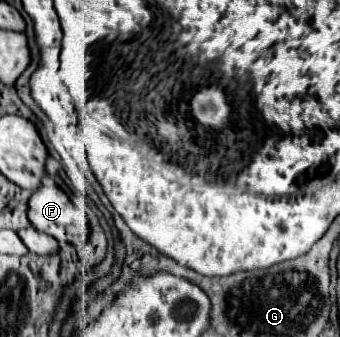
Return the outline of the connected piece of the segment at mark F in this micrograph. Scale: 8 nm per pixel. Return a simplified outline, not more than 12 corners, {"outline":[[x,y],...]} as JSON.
{"outline":[[40,186],[28,218],[38,232],[86,244],[90,224],[58,186]]}

